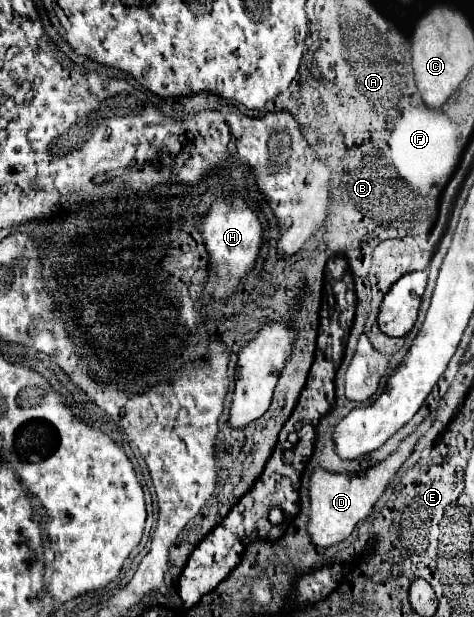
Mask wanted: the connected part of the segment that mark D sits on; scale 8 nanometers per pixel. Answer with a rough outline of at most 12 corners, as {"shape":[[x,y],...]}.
{"shape":[[431,419],[363,475],[309,481],[309,533],[317,547],[351,535],[411,455]]}

